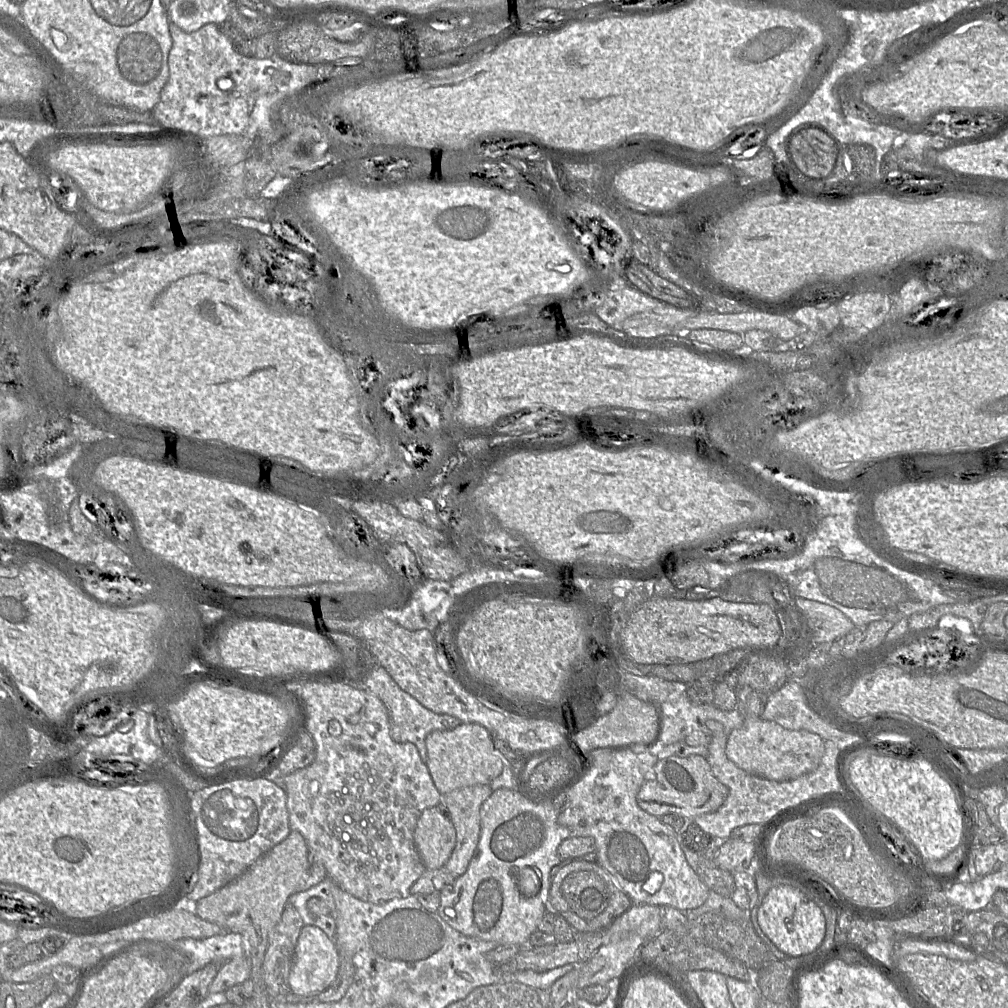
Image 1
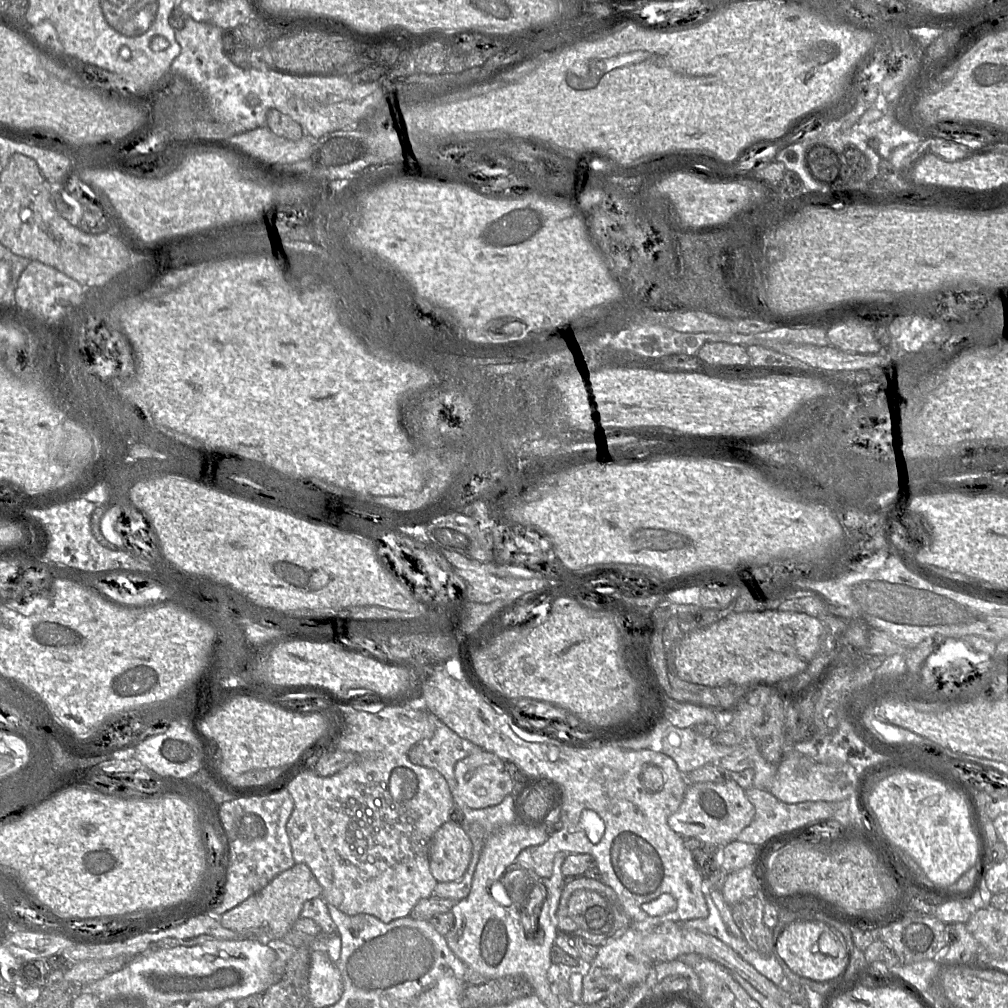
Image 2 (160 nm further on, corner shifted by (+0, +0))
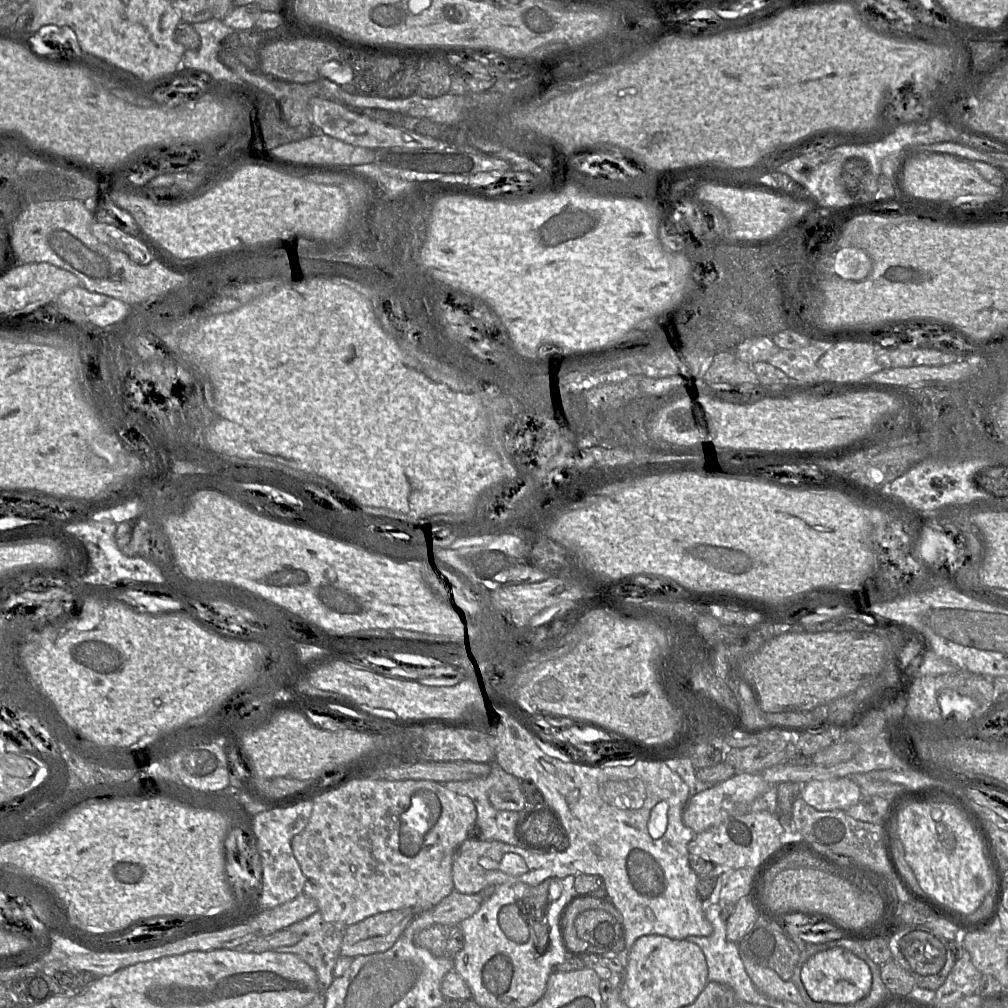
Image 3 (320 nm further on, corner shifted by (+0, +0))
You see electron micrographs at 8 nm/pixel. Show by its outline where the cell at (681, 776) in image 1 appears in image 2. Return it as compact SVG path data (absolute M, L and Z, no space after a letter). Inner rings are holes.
M735 781L698 782L687 786L681 805L668 818L668 825L680 836L694 837L704 845L723 847L737 839L754 815L753 804Z

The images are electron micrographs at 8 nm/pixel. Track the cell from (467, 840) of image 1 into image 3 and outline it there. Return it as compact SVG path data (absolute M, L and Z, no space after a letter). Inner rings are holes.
M486 888L477 894L465 894L454 889L432 909L418 914L403 936L413 941L416 933L435 924L459 926L464 919L472 916L480 908L493 891L494 888Z

